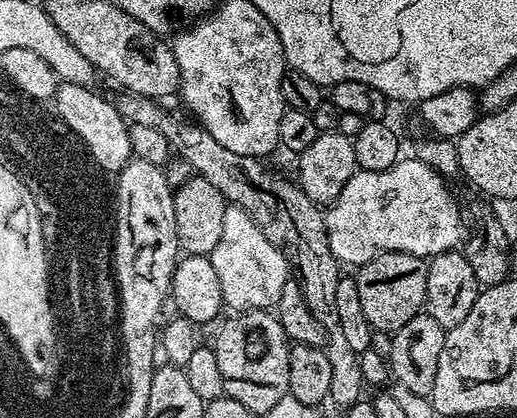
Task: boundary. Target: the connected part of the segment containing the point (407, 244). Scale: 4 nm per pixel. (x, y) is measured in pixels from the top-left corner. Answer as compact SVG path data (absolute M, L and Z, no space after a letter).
M417 156L403 157L392 169L384 172L355 172L348 184L344 184L344 192L340 192L335 202L329 203L324 214L328 244L339 263L346 265L347 262L351 268L357 268L393 250L429 259L445 250L461 247L467 237L468 226L462 223L462 210L446 182L449 181L443 175L436 173Z

